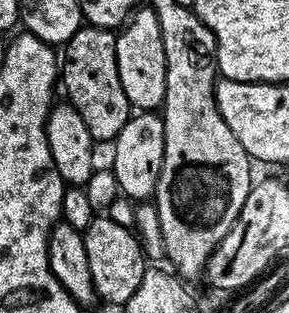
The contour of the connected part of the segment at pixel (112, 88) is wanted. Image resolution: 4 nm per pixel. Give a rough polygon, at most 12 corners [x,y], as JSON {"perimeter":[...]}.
{"perimeter":[[82,25],[62,47],[62,91],[93,141],[130,118],[115,30]]}

